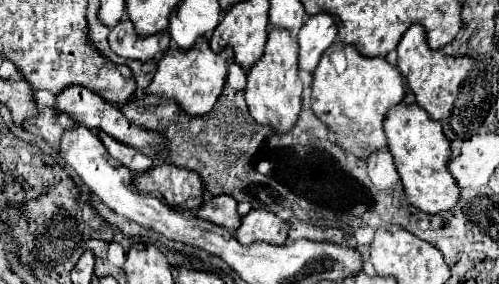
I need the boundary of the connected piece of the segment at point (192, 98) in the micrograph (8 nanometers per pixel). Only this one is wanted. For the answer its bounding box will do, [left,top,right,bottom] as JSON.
[148,39,234,115]

